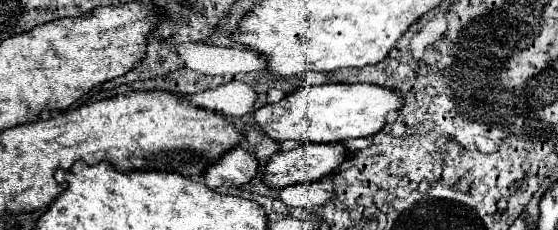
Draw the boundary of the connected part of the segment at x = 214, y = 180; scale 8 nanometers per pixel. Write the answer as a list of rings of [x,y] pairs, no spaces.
[[[236,147],[228,151],[218,163],[208,167],[204,175],[204,183],[212,189],[220,185],[242,187],[250,183],[256,173],[258,173],[258,159],[250,151]]]

